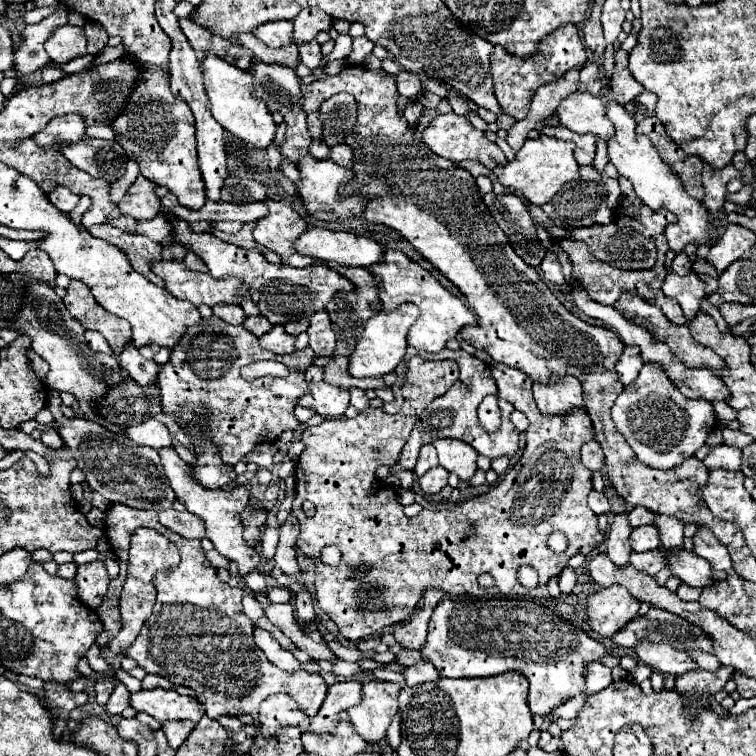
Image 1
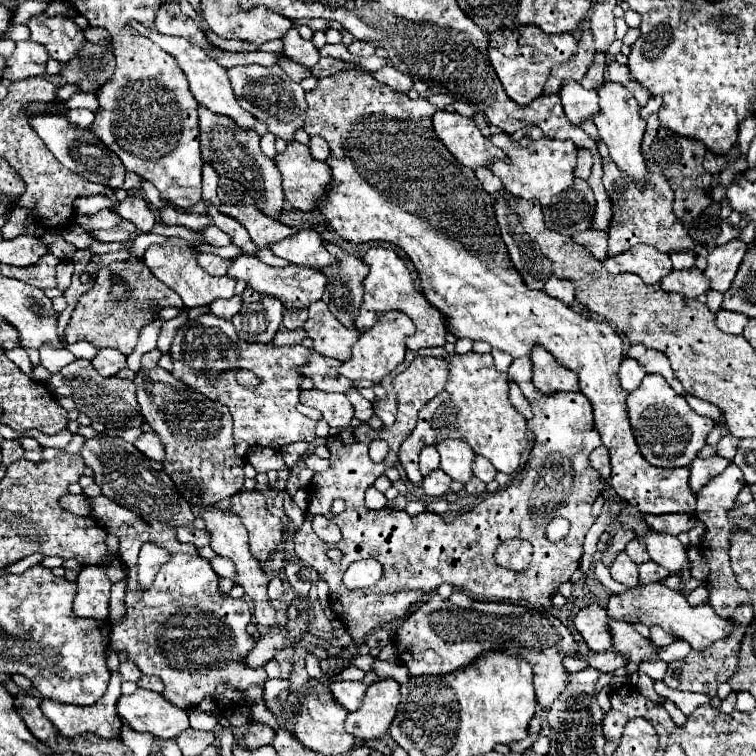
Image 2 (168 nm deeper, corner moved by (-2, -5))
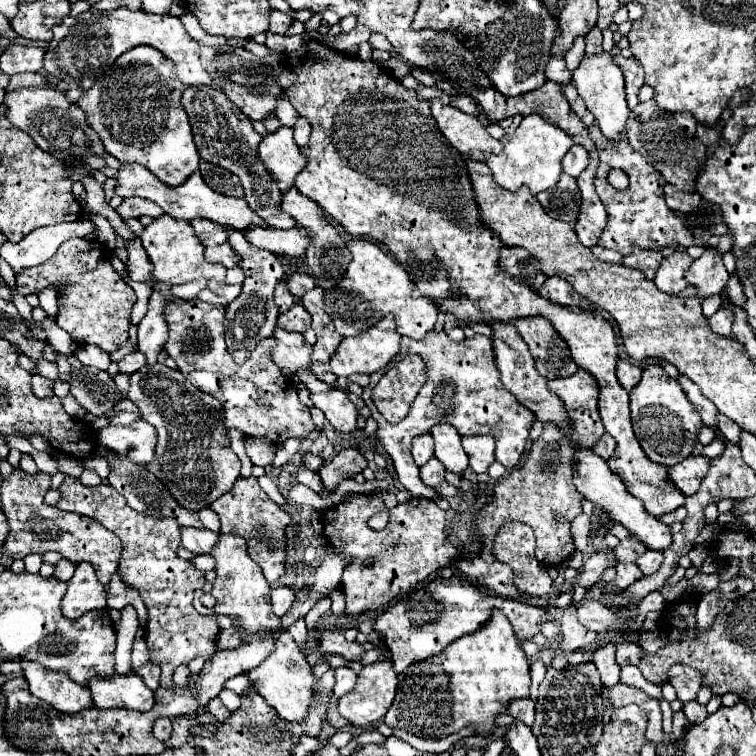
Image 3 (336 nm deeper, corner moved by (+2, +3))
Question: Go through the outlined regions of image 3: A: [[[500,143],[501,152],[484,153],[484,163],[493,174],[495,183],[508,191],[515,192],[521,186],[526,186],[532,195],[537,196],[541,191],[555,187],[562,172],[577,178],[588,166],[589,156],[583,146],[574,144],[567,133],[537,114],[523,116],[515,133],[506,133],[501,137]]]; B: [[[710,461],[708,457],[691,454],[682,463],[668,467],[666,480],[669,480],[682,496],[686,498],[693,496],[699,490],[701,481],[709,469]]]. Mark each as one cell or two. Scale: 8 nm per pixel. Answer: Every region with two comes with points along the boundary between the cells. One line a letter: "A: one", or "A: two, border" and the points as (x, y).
A: two, border (574, 144), (561, 160), (562, 171)
B: one

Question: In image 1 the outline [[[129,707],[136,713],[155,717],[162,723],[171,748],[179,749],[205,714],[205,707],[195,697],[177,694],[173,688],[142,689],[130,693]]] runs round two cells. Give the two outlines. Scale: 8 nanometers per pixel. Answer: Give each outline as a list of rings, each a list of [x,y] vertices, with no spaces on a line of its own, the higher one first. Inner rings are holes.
[[[173,688],[142,689],[130,693],[129,707],[136,713],[155,717],[160,723],[168,721],[192,721],[199,723],[205,707],[195,697],[177,694]]]
[[[168,721],[162,723],[163,732],[168,738],[171,748],[179,749],[181,744],[189,738],[191,731],[196,726],[196,722],[192,721]]]

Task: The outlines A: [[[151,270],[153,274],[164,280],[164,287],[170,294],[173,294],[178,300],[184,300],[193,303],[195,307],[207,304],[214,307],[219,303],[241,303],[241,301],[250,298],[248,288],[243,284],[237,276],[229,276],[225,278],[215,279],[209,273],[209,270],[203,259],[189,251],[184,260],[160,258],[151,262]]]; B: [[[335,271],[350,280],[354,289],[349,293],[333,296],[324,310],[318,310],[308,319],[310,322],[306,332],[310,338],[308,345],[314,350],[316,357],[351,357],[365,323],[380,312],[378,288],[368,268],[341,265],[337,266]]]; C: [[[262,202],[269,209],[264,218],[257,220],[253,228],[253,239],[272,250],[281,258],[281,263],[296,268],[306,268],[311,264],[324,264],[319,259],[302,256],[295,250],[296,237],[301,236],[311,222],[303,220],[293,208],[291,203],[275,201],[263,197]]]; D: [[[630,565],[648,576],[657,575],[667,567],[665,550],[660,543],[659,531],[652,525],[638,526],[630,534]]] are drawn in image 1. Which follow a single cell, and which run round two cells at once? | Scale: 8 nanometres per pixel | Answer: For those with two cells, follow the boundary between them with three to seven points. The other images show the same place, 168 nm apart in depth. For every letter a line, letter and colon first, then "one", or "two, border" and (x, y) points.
A: two, border (183, 260), (192, 270), (208, 273)
B: two, border (326, 309), (336, 339), (332, 356)
C: one
D: two, border (660, 548), (657, 547), (647, 551), (632, 551)

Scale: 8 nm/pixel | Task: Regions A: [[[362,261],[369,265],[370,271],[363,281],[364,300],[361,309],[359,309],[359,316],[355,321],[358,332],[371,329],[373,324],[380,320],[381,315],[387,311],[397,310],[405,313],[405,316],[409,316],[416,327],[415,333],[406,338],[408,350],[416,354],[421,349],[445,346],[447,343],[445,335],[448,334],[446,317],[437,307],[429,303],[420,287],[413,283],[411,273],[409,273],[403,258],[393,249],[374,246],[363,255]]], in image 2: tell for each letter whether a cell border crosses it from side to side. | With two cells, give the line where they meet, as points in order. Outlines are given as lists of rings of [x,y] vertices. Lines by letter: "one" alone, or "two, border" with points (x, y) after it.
A: one

